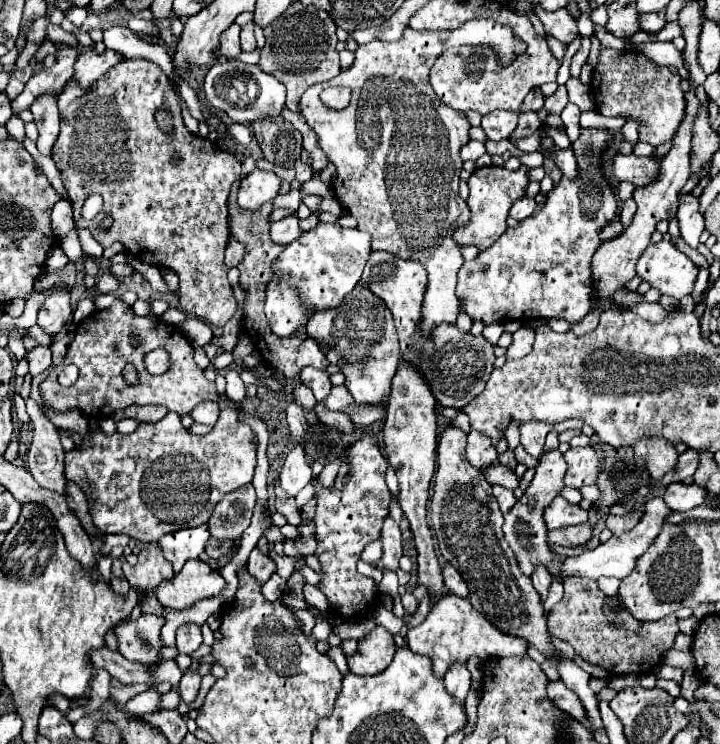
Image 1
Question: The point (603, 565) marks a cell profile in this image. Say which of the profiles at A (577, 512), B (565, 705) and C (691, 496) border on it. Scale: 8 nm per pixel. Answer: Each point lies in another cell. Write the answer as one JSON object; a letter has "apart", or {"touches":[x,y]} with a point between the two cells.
{"A":"apart","B":"apart","C":{"touches":[666,504]}}

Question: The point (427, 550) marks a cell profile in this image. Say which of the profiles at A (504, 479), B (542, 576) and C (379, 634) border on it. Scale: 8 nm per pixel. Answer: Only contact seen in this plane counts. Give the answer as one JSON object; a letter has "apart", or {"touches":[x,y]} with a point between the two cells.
{"A":"apart","B":"apart","C":"apart"}

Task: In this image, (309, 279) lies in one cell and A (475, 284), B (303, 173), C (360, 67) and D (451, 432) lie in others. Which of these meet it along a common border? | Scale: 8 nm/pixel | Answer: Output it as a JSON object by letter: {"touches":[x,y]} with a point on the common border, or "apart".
{"A":"apart","B":"apart","C":{"touches":[369,234]},"D":"apart"}

